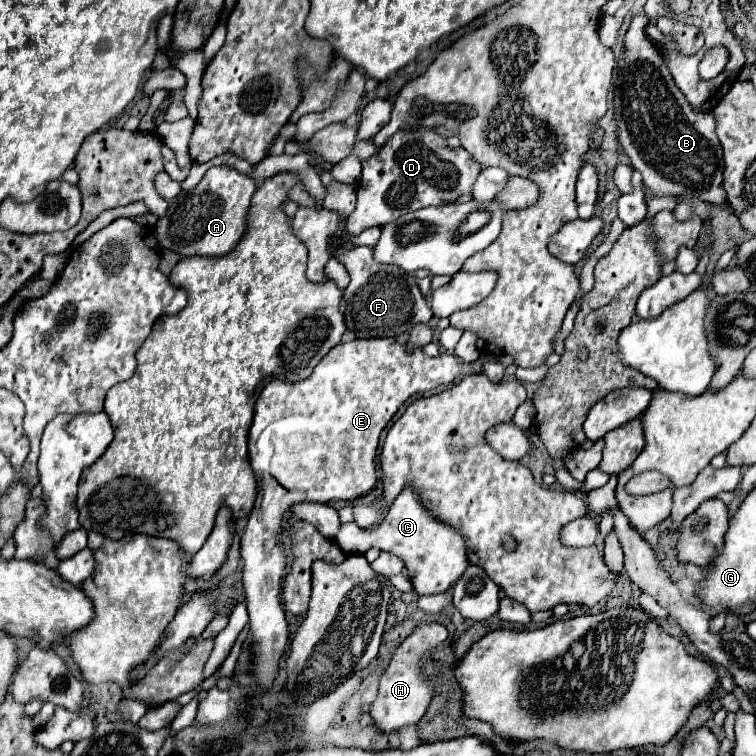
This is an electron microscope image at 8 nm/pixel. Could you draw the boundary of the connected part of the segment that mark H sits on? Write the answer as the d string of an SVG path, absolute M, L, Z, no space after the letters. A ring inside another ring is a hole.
M420 622L412 630L412 634L398 646L386 672L380 676L378 698L374 700L374 704L370 708L370 716L374 718L374 724L382 732L392 732L406 724L418 724L418 720L424 716L424 712L432 700L432 694L434 694L434 684L432 684L432 680L428 680L422 674L422 670L418 668L418 660L426 652L432 652L440 642L444 642L446 636L448 636L448 630L444 626L440 630L422 630L422 622Z

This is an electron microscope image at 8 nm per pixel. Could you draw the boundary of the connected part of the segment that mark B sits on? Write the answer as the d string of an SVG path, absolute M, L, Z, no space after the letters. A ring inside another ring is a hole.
M638 14L632 18L630 30L624 38L622 60L618 62L618 76L616 76L616 90L614 90L614 112L618 124L618 142L624 154L630 158L632 166L642 174L646 196L660 198L660 196L692 196L700 198L710 204L722 204L726 200L726 192L722 188L722 146L714 132L714 116L712 112L696 112L684 98L684 94L676 88L670 70L666 68L664 60L660 58L658 50L648 44L644 36L646 16ZM656 84L662 84L662 90L656 90Z

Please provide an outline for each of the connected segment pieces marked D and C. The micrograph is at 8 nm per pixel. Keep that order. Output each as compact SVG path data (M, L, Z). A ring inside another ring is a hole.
M434 130L398 132L376 156L362 162L362 178L356 188L358 204L348 216L346 230L356 236L366 228L398 220L402 214L456 202L458 196L470 194L480 172L482 166L464 148L448 148L446 138Z
M412 488L402 490L402 494L396 498L396 502L390 506L388 514L380 522L380 526L372 530L362 530L356 522L342 524L340 532L336 534L336 542L346 554L364 554L370 548L396 552L396 556L406 562L408 576L418 594L446 592L468 568L464 538L456 530L448 528L448 524L442 524L432 518L416 500Z

